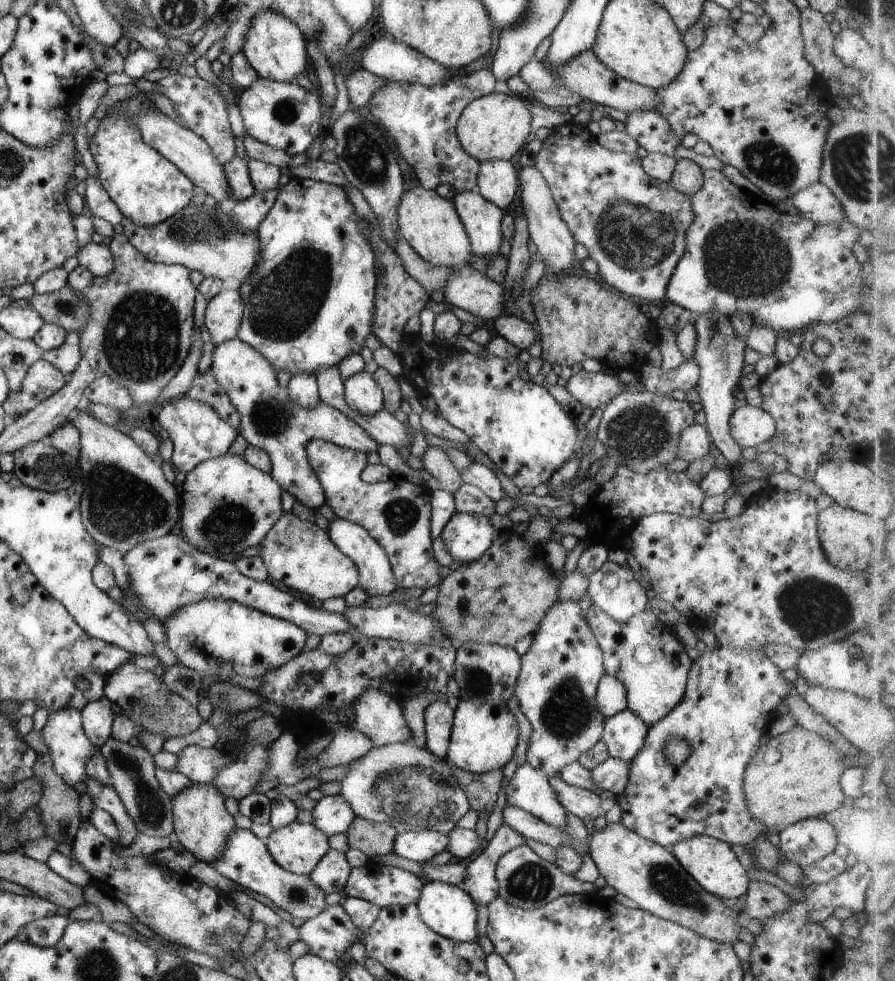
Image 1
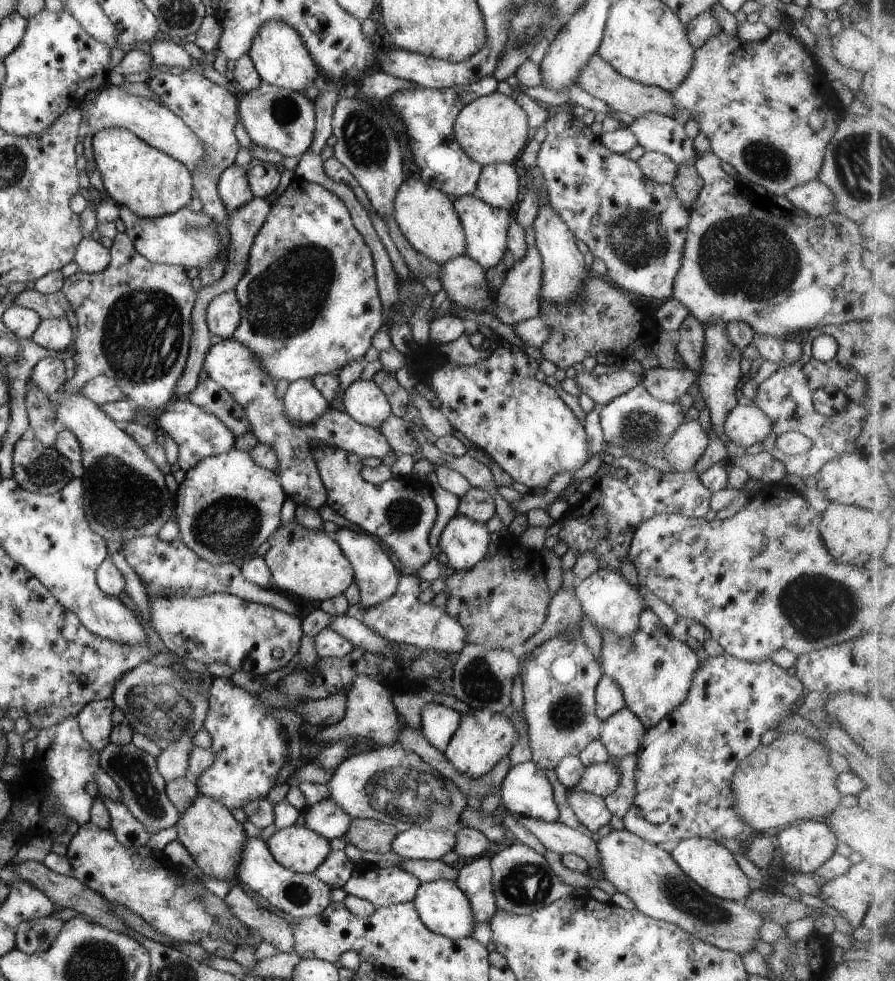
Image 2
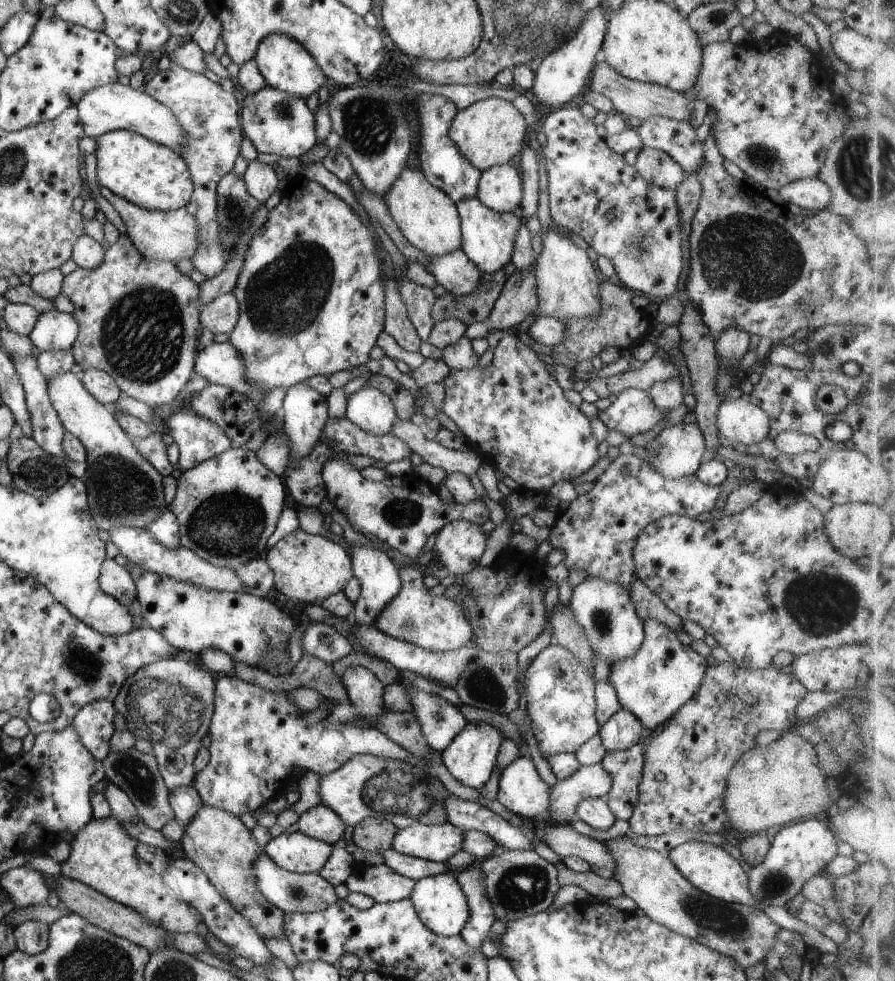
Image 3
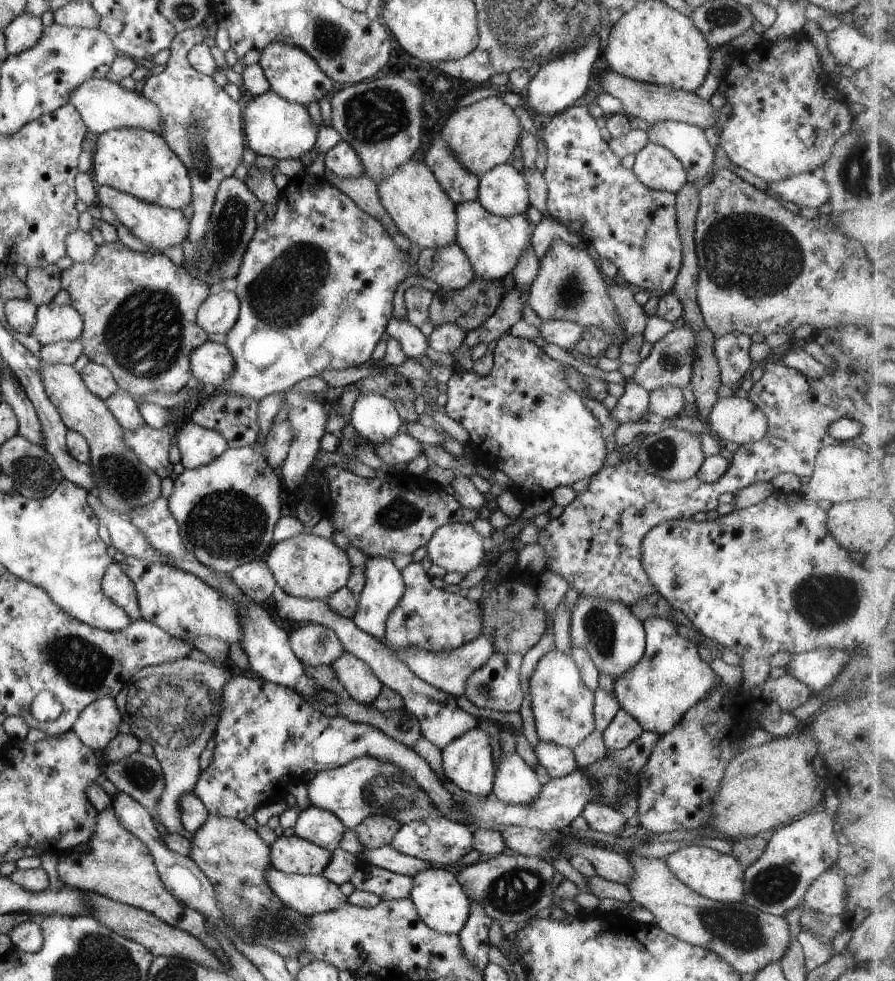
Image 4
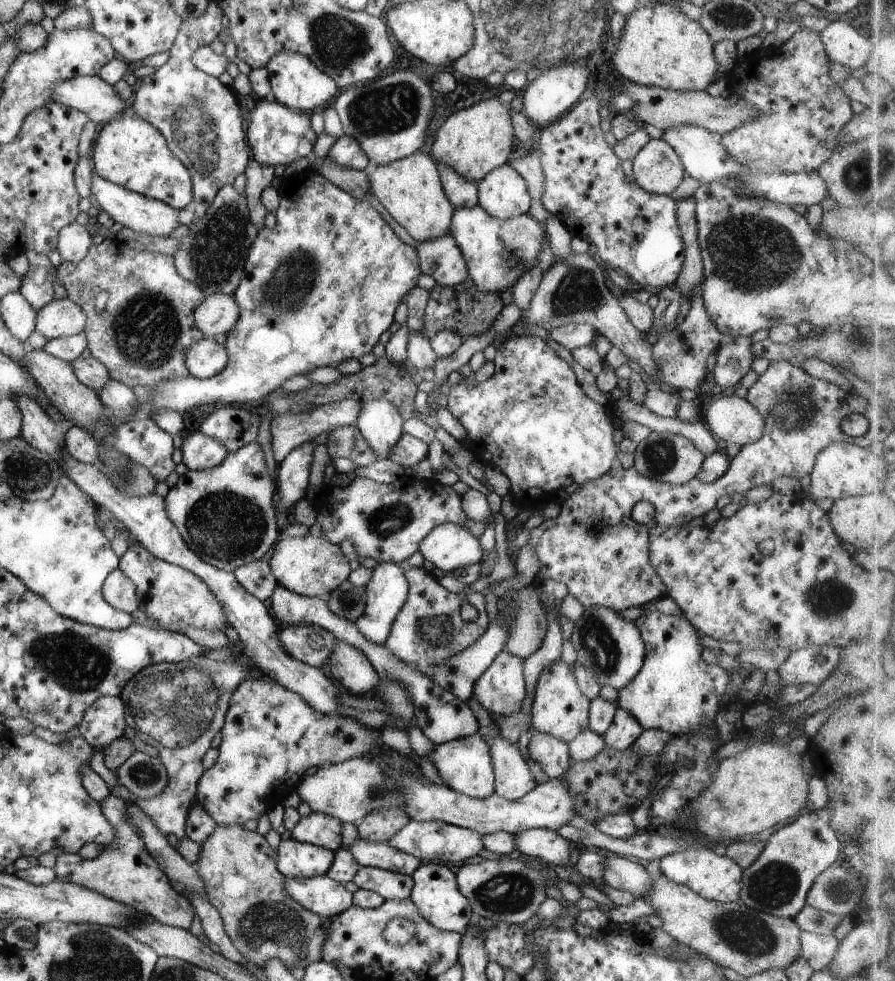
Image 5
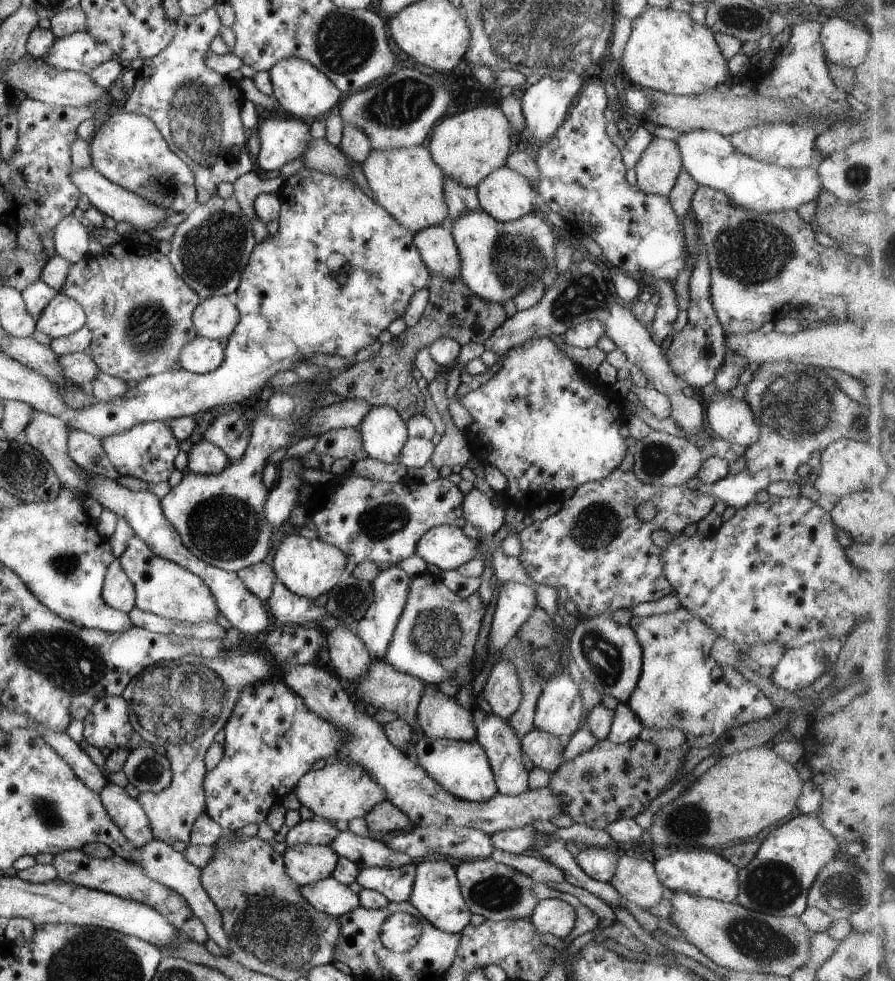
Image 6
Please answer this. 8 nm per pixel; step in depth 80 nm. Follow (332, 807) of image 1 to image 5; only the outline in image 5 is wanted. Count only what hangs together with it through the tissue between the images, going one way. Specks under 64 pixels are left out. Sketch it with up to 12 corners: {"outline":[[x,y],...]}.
{"outline":[[312,811],[290,834],[297,841],[335,852],[342,822]]}

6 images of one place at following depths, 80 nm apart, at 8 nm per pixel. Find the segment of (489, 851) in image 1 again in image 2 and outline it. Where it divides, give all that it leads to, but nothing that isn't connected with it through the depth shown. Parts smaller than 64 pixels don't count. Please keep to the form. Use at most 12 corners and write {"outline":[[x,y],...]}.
{"outline":[[494,854],[463,861],[455,883],[470,901],[477,924],[497,904],[492,886]]}

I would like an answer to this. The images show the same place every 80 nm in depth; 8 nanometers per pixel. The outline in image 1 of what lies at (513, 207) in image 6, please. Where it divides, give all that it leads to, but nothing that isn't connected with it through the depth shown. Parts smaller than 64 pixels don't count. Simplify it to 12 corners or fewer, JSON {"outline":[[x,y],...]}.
{"outline":[[512,162],[480,166],[476,190],[504,211],[518,198]]}

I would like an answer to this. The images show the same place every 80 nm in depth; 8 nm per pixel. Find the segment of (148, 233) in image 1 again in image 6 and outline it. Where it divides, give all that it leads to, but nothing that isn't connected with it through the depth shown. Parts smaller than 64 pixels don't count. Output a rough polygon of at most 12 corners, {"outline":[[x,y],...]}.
{"outline":[[92,166],[71,179],[104,217],[138,231],[162,227],[163,206]]}

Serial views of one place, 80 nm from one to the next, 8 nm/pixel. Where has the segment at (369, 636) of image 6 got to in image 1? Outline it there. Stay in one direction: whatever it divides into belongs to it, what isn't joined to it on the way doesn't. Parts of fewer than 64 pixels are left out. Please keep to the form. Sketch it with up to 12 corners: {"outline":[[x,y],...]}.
{"outline":[[338,517],[326,532],[370,598],[399,588],[384,548]]}

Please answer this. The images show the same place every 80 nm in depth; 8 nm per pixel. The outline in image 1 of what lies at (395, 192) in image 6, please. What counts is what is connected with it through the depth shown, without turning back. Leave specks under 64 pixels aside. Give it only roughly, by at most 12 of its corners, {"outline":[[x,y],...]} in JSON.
{"outline":[[421,185],[398,202],[419,258],[454,268],[472,248],[451,200]]}

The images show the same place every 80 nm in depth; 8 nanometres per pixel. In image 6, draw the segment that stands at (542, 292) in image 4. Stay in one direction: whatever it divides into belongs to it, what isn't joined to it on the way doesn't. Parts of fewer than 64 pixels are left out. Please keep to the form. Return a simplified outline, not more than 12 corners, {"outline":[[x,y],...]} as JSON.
{"outline":[[588,258],[485,340],[497,356],[530,339],[598,321],[671,402],[680,432],[704,431],[704,408],[662,346],[610,293]]}

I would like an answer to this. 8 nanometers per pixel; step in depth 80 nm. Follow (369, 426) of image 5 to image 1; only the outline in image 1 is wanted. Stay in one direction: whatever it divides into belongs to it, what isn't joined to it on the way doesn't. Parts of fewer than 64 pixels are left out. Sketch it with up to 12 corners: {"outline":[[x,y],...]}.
{"outline":[[362,370],[343,381],[346,404],[360,416],[384,410],[384,396]]}

